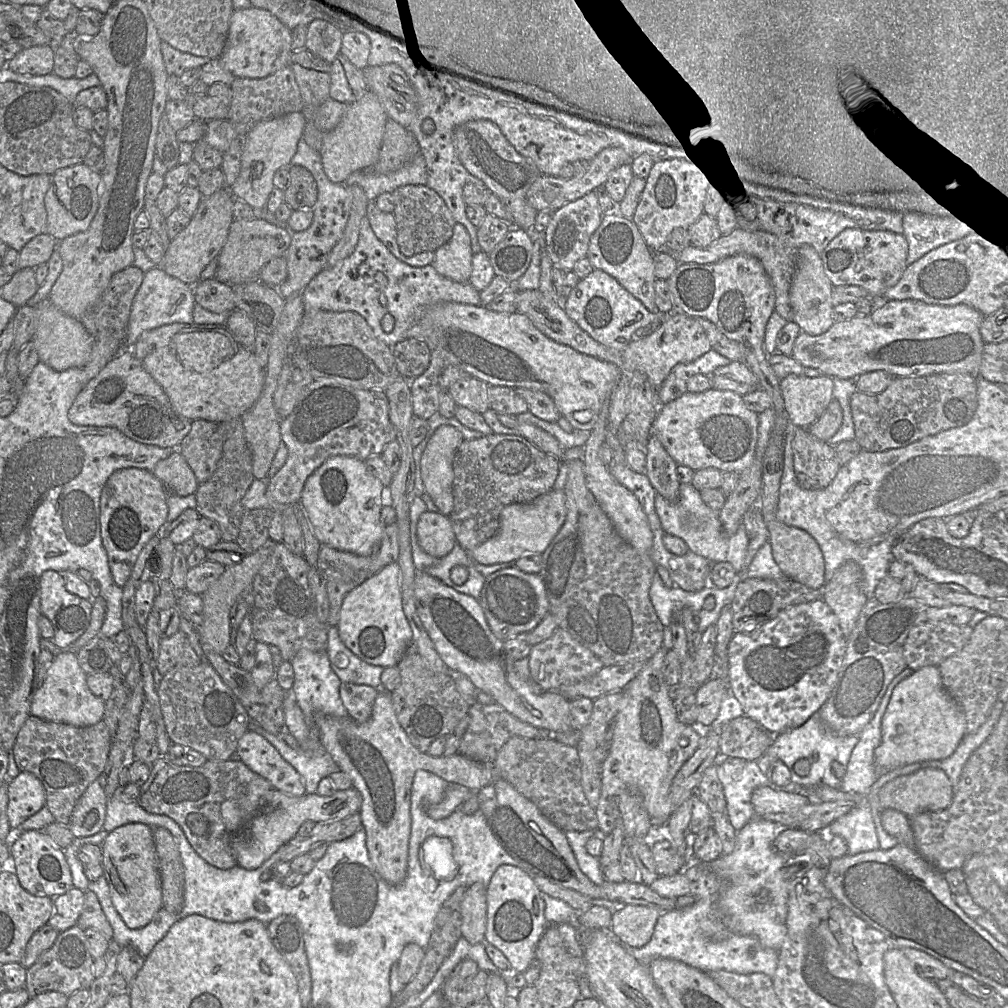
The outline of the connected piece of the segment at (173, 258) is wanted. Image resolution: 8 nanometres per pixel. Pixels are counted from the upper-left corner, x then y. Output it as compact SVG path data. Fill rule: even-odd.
M226 187L202 197L188 225L170 240L161 267L167 274L186 284L194 284L211 260L218 256L233 218L234 197Z

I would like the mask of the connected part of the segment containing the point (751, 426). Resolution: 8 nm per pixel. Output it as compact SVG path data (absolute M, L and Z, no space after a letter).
M711 387L700 393L687 391L662 404L652 424L651 434L659 439L677 465L694 471L712 467L740 475L754 461L758 422L758 414L745 406L741 395Z

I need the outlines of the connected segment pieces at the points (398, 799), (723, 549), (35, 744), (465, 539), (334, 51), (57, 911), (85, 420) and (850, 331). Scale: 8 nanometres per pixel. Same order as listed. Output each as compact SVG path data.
M382 689L368 721L359 723L349 716L338 718L317 714L315 726L326 751L362 796L359 813L366 832L369 858L379 875L392 885L402 883L407 875L410 798L415 772L420 769L432 772L448 783L462 785L474 792L493 783L493 764L485 765L457 753L433 757L418 751L397 720L391 693Z
M691 483L680 484L679 498L676 502L670 502L657 493L655 510L663 531L683 540L690 551L707 559L711 564L728 562L733 566L736 573L743 570L749 543L744 526L741 523L732 536L724 535L719 513L703 502L699 491Z
M30 715L17 734L12 754L20 771L31 772L42 783L45 806L55 821L69 825L78 799L103 773L110 745L111 736L103 719L92 726L72 726Z
M490 434L477 439L463 440L454 461L453 509L448 515L456 542L470 553L493 537L499 529L501 510L513 503L529 503L553 489L561 460L545 453L526 438L512 434Z
M316 19L307 25L305 49L331 63L340 54L343 32L335 25Z
M72 887L66 893L53 898L54 911L47 924L63 932L77 924L85 902L85 892Z
M125 349L111 359L99 374L90 380L76 397L68 411L75 425L114 427L129 438L143 444L178 448L191 429L192 421L177 414L162 387L144 369L131 349Z
M890 300L876 305L867 315L834 322L823 334L812 336L801 332L791 356L802 366L818 369L829 377L856 379L863 373L885 371L894 377L920 377L945 372L965 372L978 376L985 342L980 334L984 316L965 304L942 306L920 300Z

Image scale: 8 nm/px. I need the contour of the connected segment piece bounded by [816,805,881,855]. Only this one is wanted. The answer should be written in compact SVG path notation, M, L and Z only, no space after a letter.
M868 805L852 807L847 814L831 823L826 830L816 833L825 833L828 839L831 839L829 835L842 837L847 843L848 855L857 855L864 852L881 850L873 821L872 810Z

